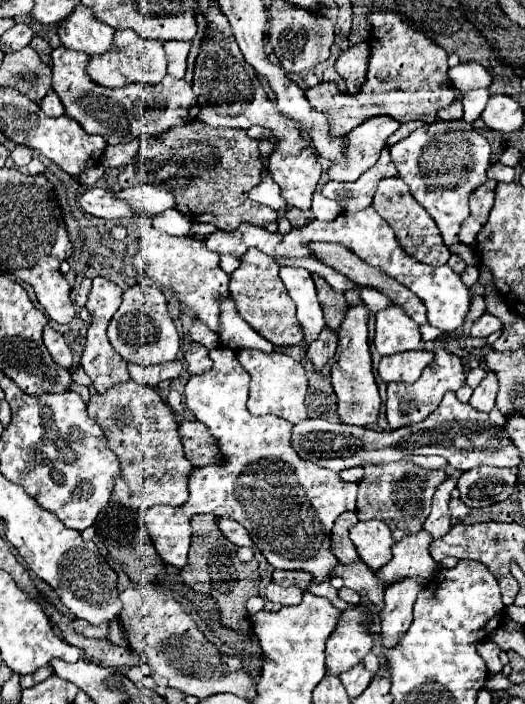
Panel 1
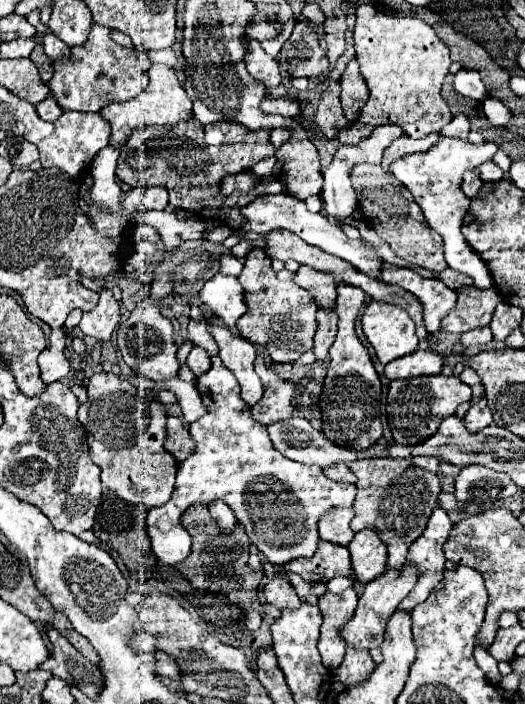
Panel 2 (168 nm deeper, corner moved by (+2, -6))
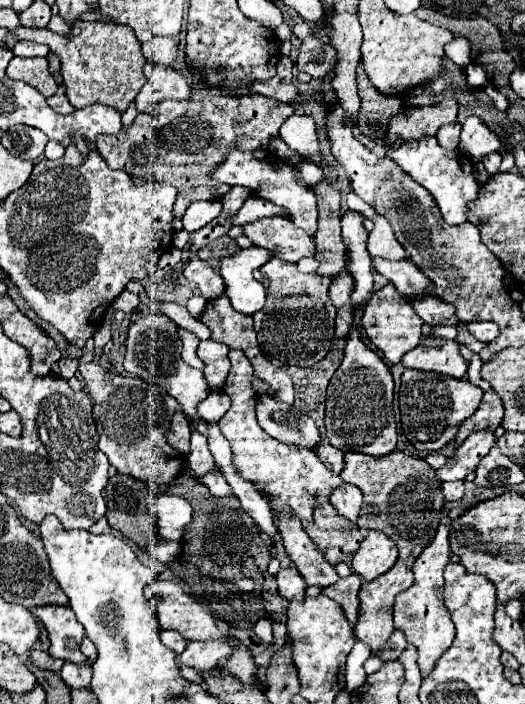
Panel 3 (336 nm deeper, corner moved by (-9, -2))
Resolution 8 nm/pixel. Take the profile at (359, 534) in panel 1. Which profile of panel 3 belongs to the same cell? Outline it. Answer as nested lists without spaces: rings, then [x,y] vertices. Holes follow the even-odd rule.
[[[368,531],[364,541],[360,543],[360,549],[354,553],[350,565],[354,573],[358,573],[362,579],[372,581],[390,571],[396,559],[398,559],[396,543],[392,543],[392,539],[388,539],[380,531]]]

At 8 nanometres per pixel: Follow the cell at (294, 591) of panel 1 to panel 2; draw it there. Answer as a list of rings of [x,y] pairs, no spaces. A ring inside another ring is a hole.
[[[275,577],[263,587],[267,603],[271,603],[277,609],[297,609],[301,607],[301,599],[293,591],[293,585],[285,577]]]

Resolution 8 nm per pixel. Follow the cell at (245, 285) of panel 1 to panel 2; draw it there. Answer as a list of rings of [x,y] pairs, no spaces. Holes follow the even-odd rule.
[[[251,249],[245,257],[241,275],[237,277],[243,291],[247,313],[237,321],[237,327],[245,339],[267,349],[273,361],[293,363],[301,353],[313,347],[313,333],[317,329],[315,313],[317,305],[313,297],[291,281],[279,281],[271,269],[271,259],[263,249]]]

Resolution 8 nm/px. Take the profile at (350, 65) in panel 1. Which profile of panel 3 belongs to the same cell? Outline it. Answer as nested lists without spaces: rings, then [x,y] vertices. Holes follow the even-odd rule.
[[[362,65],[358,71],[358,95],[362,101],[362,107],[356,119],[356,127],[368,139],[376,143],[384,143],[390,117],[398,115],[398,111],[402,109],[402,99],[392,99],[376,91],[376,87],[372,87]]]

